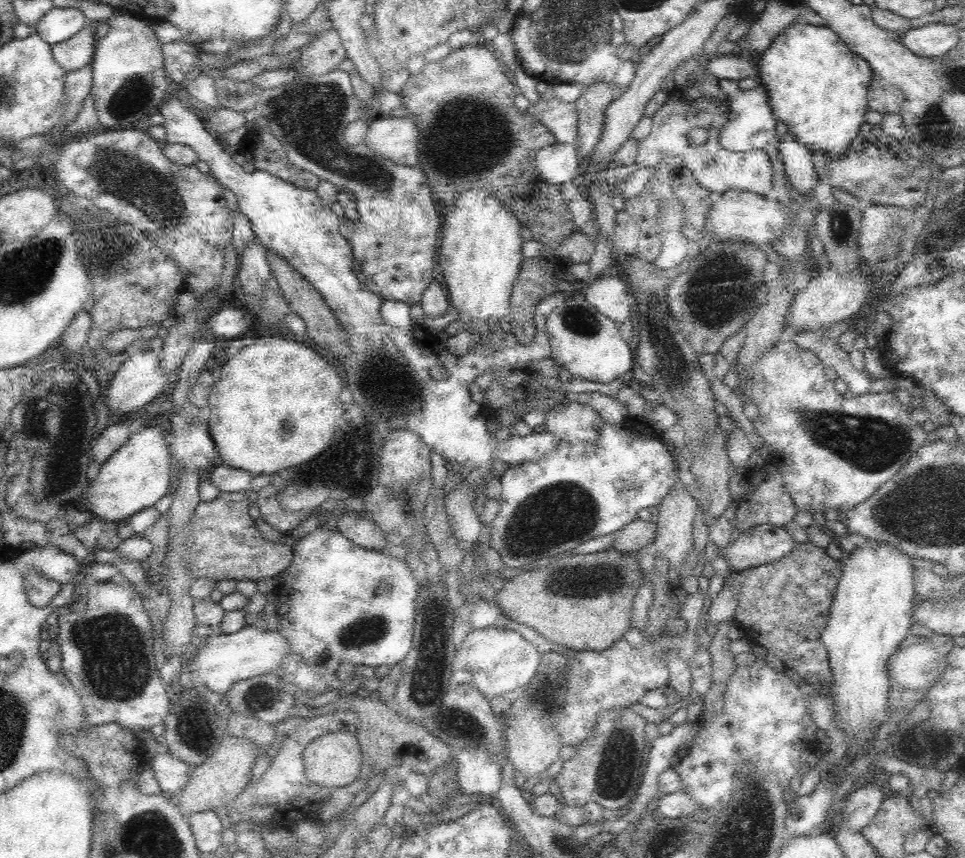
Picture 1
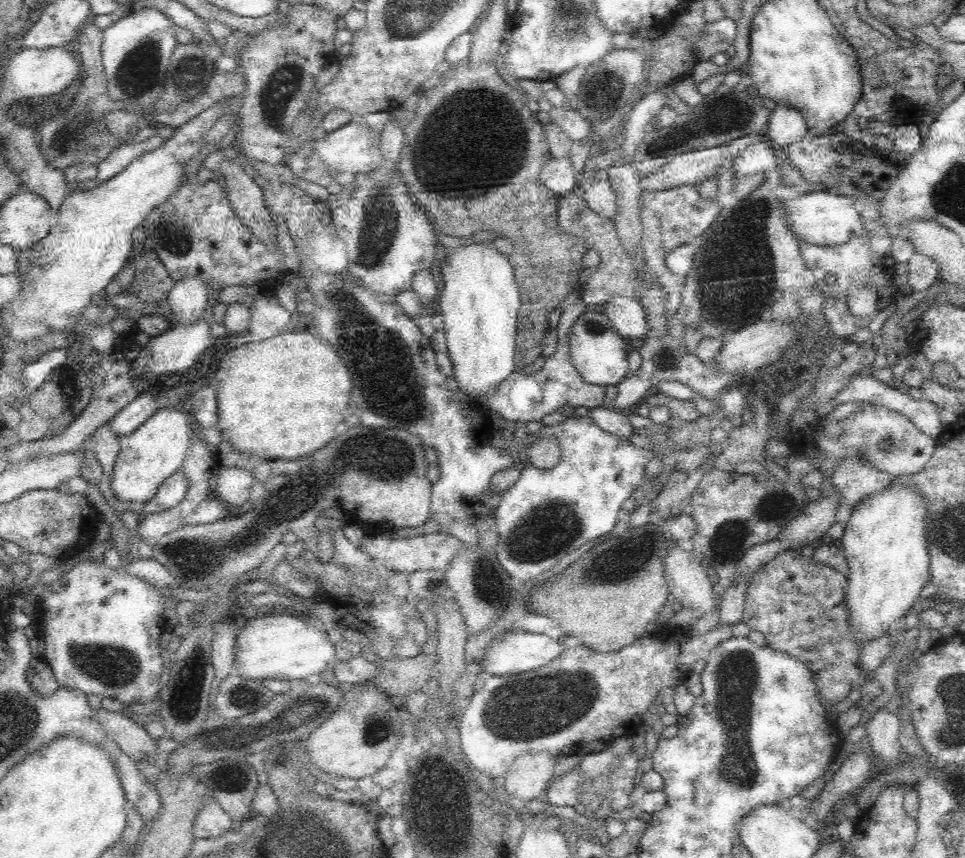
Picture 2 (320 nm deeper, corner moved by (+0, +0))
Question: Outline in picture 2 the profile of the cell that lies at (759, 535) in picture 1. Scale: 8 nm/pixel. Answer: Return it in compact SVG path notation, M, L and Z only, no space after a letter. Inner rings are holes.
M836 493L829 498L820 497L816 502L808 501L804 511L784 526L778 541L784 543L784 548L801 550L812 541L824 537L836 523L838 505Z

